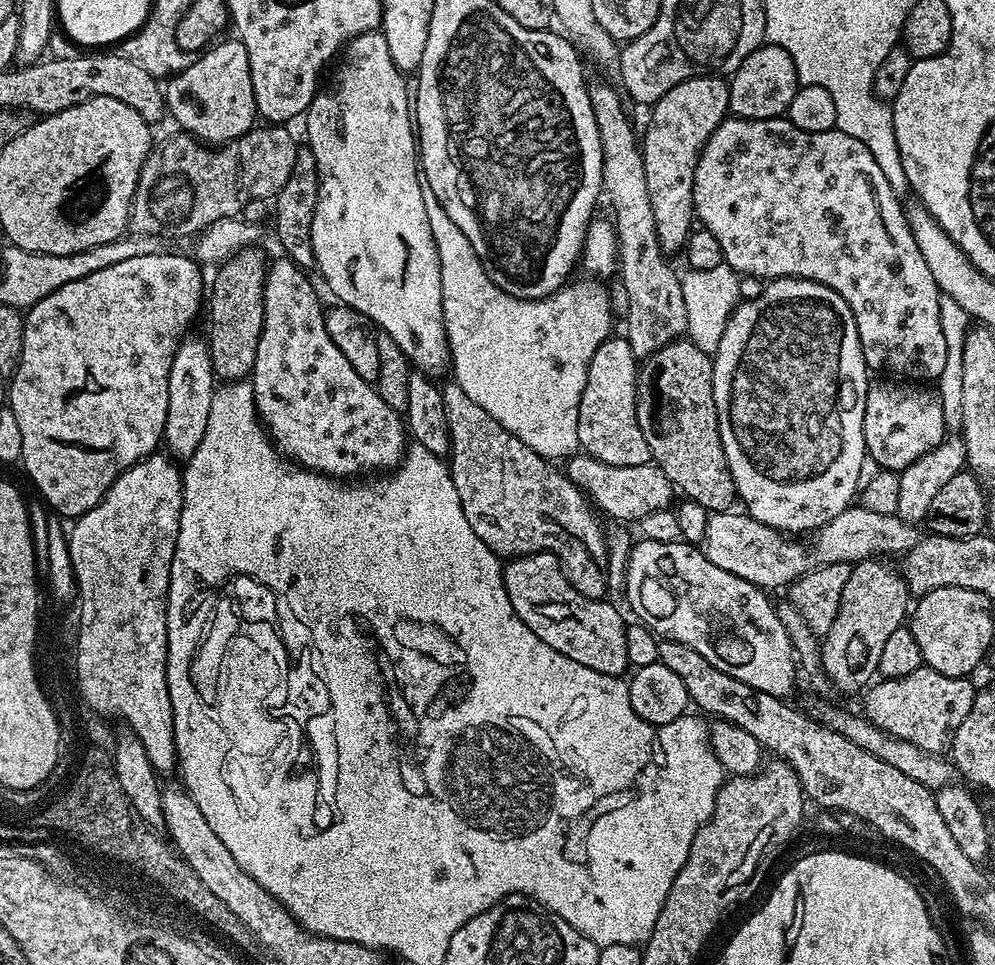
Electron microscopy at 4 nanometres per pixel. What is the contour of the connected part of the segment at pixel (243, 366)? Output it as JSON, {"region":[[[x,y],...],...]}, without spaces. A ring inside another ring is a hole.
{"region":[[[244,248],[234,254],[215,269],[216,277],[210,280],[210,291],[206,296],[206,343],[212,372],[220,382],[251,377],[254,358],[258,358],[258,338],[262,338],[264,321],[264,283],[269,266],[260,248]]]}

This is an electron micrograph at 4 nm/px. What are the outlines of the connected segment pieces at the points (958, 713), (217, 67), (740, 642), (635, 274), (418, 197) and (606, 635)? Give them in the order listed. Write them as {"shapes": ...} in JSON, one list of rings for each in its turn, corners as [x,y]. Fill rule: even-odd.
{"shapes":[[[[927,666],[914,670],[914,674],[893,680],[884,678],[879,682],[873,683],[863,697],[863,715],[894,738],[914,742],[914,746],[922,750],[941,754],[951,749],[954,734],[958,726],[962,726],[966,714],[970,714],[978,691],[971,679],[938,674],[938,670]]],[[[235,38],[223,40],[199,53],[186,70],[166,84],[167,115],[173,116],[187,135],[209,146],[229,144],[249,132],[258,120],[246,46]]],[[[643,538],[637,539],[629,554],[625,593],[626,599],[628,598],[632,603],[632,612],[636,615],[633,617],[643,624],[653,636],[660,640],[677,640],[690,646],[690,650],[698,650],[698,654],[702,654],[702,658],[706,658],[706,662],[710,662],[710,666],[718,666],[718,670],[722,670],[722,674],[730,674],[730,678],[738,678],[738,682],[746,682],[746,686],[750,686],[753,690],[762,690],[766,694],[781,698],[791,697],[792,687],[796,684],[796,676],[798,680],[798,660],[792,651],[792,643],[786,634],[786,626],[782,626],[776,613],[776,604],[768,601],[769,593],[765,589],[746,582],[746,578],[738,578],[738,574],[730,574],[730,570],[722,570],[720,567],[714,566],[714,562],[710,562],[710,558],[706,558],[706,554],[697,545],[684,544],[682,546],[680,540],[667,544]]],[[[593,83],[589,87],[590,102],[594,110],[594,122],[598,126],[598,138],[602,142],[602,192],[612,203],[616,247],[618,249],[618,277],[628,299],[628,332],[626,339],[637,358],[653,356],[662,346],[681,339],[687,333],[686,298],[682,298],[681,277],[668,265],[669,257],[658,246],[658,234],[654,230],[654,210],[650,210],[650,194],[646,194],[646,170],[642,166],[642,154],[638,134],[632,130],[632,122],[624,113],[625,101],[615,96],[604,84]]],[[[379,30],[349,40],[343,56],[344,61],[337,66],[332,81],[317,91],[306,113],[306,147],[314,154],[320,183],[310,230],[318,275],[334,290],[343,307],[360,312],[379,331],[390,334],[413,369],[436,378],[439,372],[449,371],[450,353],[442,314],[438,246],[434,234],[430,234],[430,221],[422,203],[418,136],[410,119],[410,84],[404,81],[405,73],[394,66],[384,33]]],[[[535,552],[529,556],[517,556],[509,559],[503,565],[504,585],[506,594],[510,594],[510,606],[514,606],[514,614],[546,642],[558,654],[566,654],[574,662],[582,666],[590,666],[590,670],[598,670],[598,674],[610,674],[611,676],[623,677],[629,671],[630,665],[626,658],[626,630],[628,624],[624,616],[612,604],[607,604],[607,599],[586,598],[566,578],[564,567],[558,562],[558,558],[549,552]]]]}

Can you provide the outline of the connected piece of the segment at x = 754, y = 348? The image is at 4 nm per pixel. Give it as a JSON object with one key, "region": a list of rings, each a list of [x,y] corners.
{"region":[[[800,276],[769,280],[763,287],[764,289],[753,300],[741,299],[733,310],[732,317],[726,322],[726,330],[722,330],[722,342],[718,342],[718,350],[712,361],[712,389],[714,390],[716,417],[726,462],[734,478],[736,495],[748,515],[785,534],[804,534],[800,532],[812,534],[823,524],[830,522],[832,518],[838,518],[842,510],[850,507],[853,503],[852,495],[855,492],[857,495],[860,488],[862,462],[866,458],[863,415],[866,414],[870,369],[862,354],[862,342],[858,338],[858,326],[854,322],[854,314],[850,306],[846,306],[846,298],[842,298],[842,294],[830,290],[830,286],[822,286],[818,282],[804,280]]]}

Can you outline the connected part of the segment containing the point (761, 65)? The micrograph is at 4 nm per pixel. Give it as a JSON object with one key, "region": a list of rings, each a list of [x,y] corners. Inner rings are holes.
{"region":[[[765,42],[746,57],[736,72],[731,73],[728,80],[729,113],[744,120],[774,120],[783,117],[801,86],[794,70],[794,58],[790,58],[790,54],[782,50],[782,46]]]}

